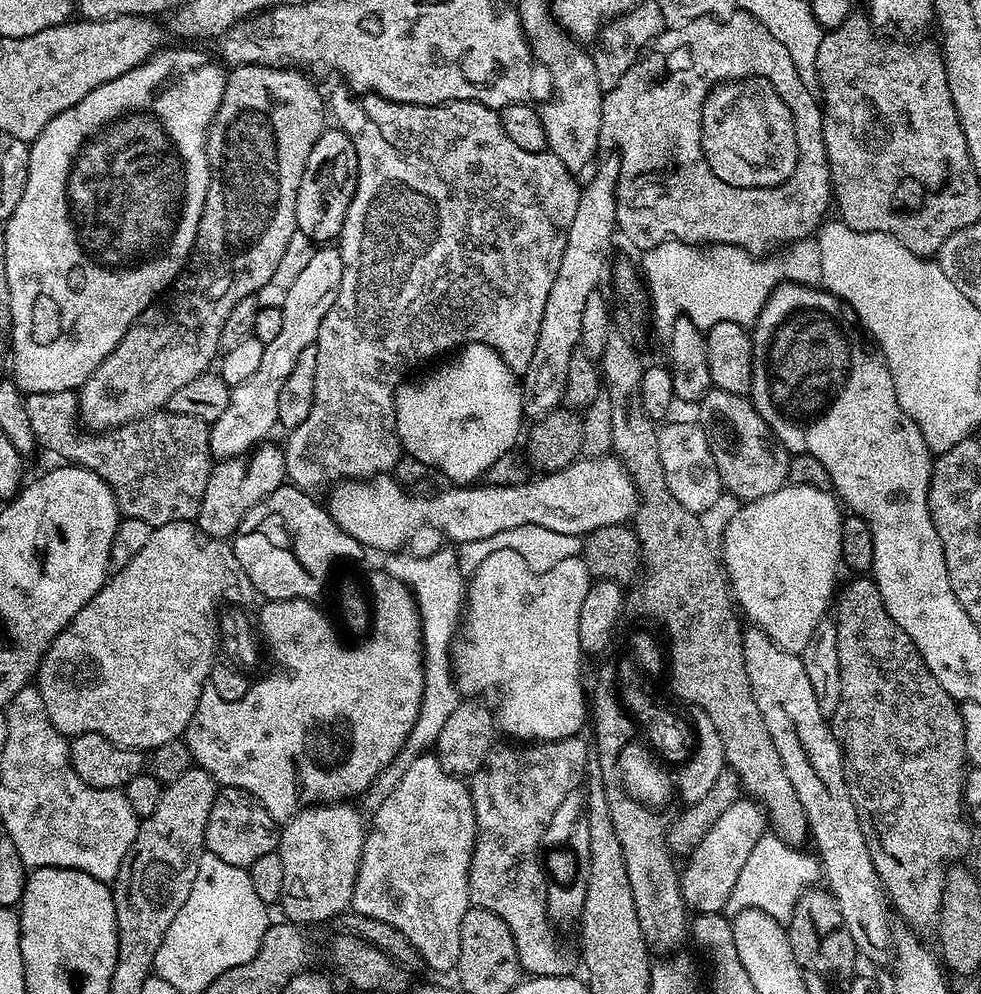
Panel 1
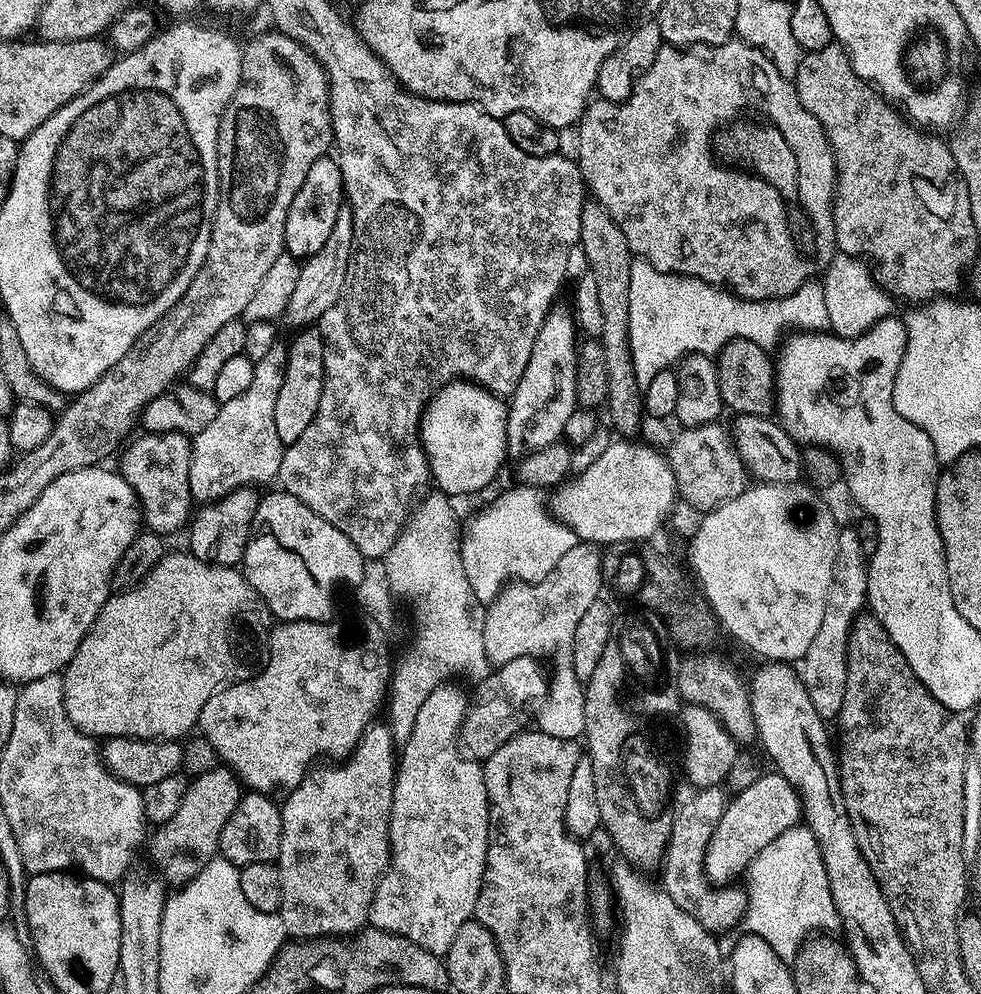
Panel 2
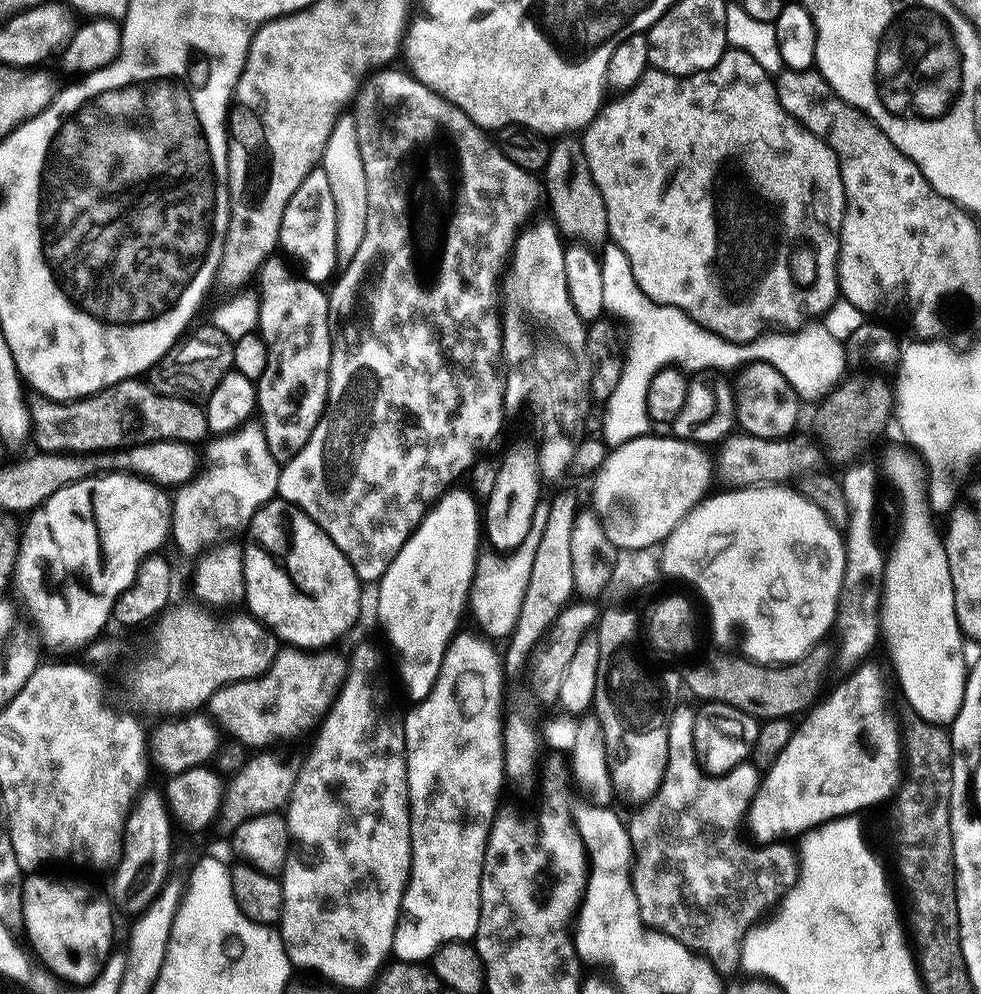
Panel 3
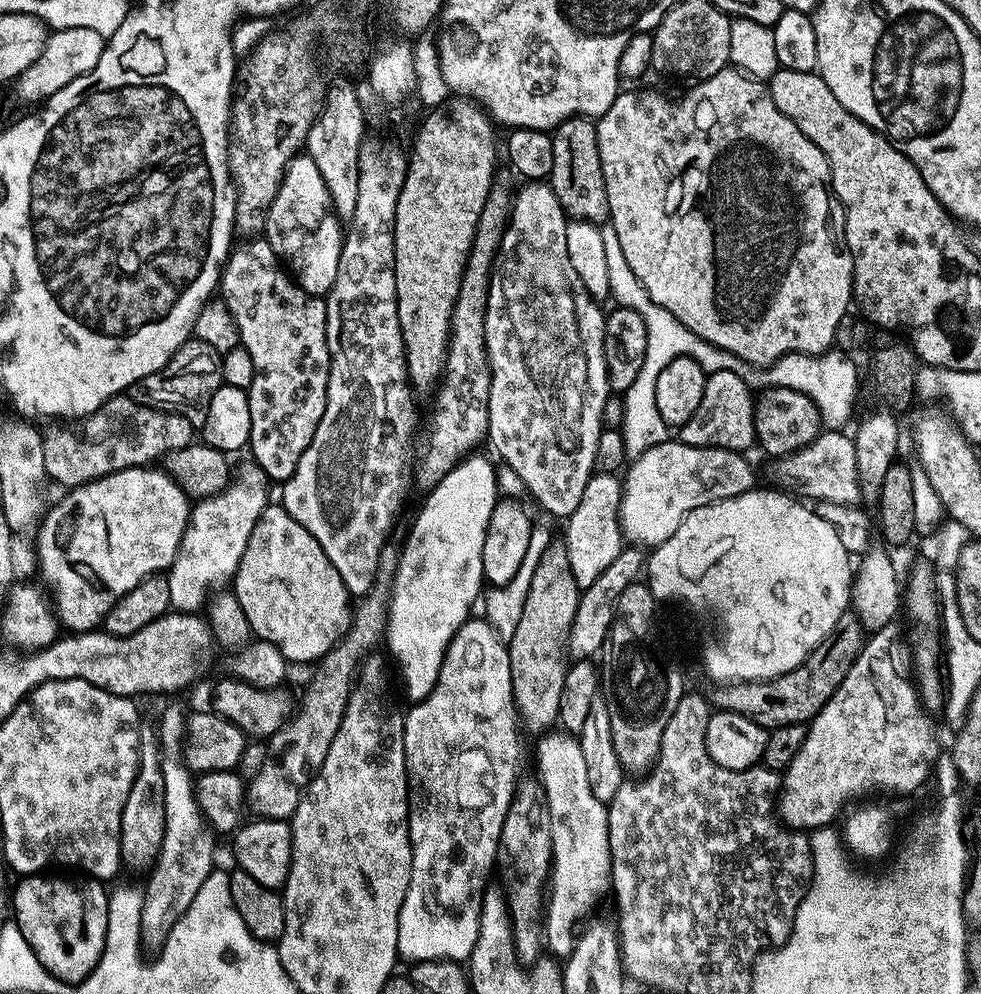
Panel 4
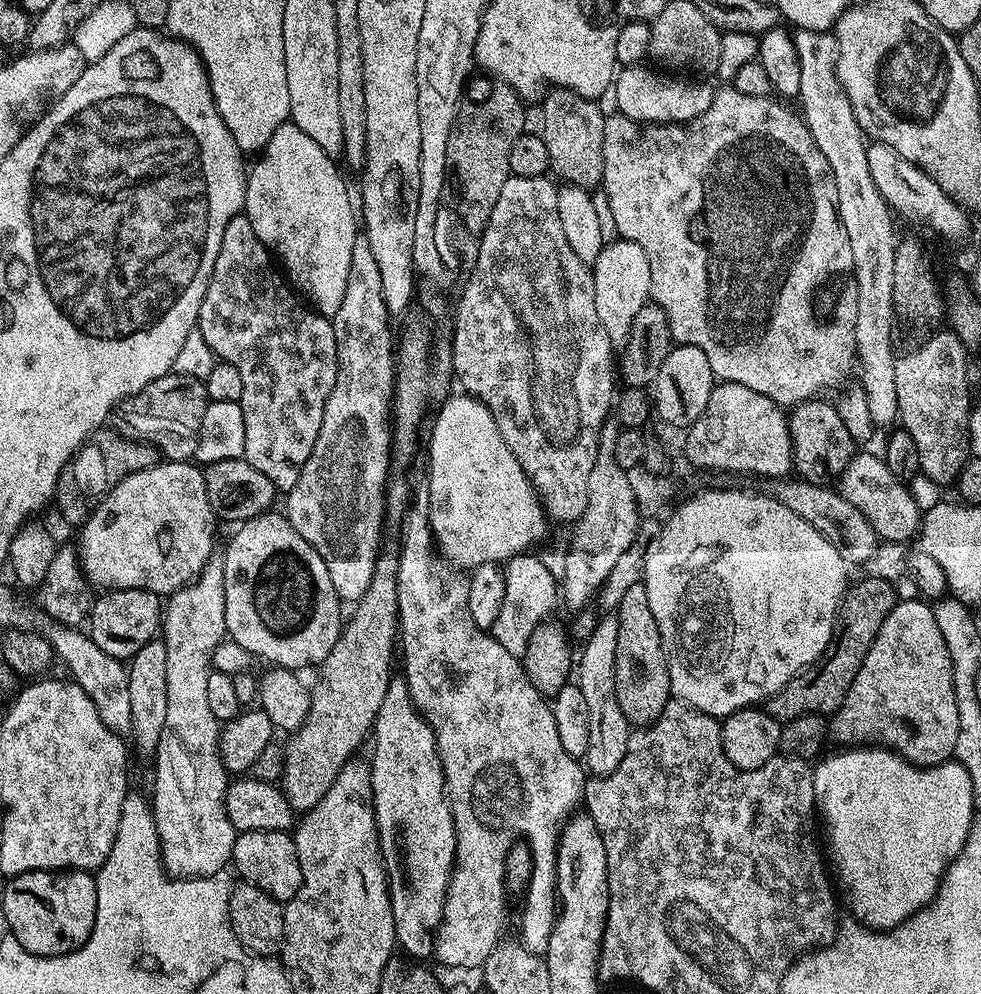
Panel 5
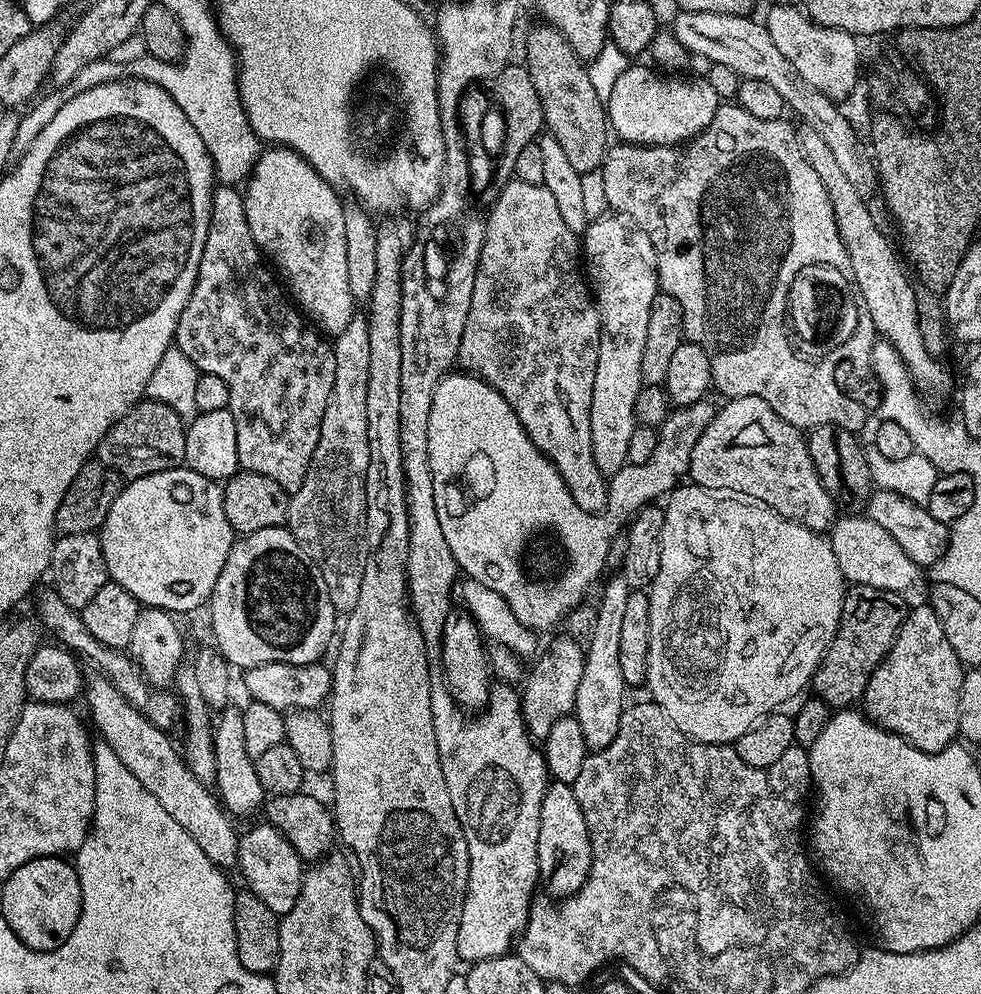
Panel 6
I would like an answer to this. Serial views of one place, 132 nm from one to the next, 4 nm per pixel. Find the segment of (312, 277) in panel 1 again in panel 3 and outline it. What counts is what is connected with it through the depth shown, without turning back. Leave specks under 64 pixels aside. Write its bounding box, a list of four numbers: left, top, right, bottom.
[170,114,368,558]

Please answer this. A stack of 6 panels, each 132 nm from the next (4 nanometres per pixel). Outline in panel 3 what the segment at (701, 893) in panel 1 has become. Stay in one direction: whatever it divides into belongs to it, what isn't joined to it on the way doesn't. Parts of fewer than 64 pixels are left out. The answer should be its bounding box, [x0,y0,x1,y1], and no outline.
[746,662,902,846]

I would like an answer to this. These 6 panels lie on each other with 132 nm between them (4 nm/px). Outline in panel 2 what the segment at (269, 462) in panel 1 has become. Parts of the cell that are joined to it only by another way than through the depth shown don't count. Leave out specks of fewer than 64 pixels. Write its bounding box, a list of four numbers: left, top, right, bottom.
[186,487,260,568]

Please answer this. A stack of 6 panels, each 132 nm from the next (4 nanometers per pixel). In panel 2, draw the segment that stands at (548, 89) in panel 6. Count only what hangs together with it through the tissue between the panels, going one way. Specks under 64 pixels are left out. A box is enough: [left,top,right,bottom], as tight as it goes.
[579,202,642,438]

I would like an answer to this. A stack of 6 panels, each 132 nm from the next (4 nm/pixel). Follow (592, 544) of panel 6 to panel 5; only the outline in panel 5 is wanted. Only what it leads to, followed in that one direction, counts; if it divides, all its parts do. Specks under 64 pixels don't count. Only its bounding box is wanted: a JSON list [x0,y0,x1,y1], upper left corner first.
[428,394,548,570]

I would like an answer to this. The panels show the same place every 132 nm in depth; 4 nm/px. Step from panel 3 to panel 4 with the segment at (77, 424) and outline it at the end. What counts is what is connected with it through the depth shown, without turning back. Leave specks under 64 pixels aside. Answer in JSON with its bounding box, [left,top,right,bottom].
[44,394,194,490]

